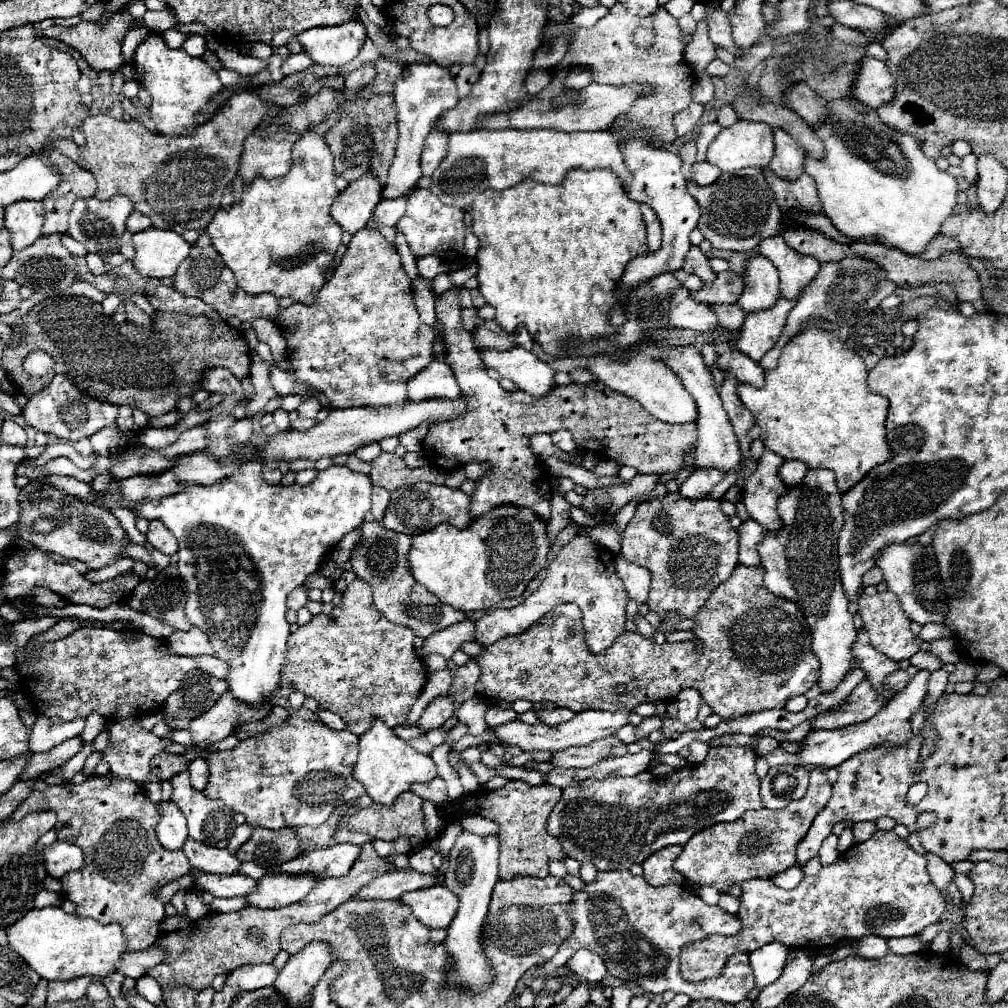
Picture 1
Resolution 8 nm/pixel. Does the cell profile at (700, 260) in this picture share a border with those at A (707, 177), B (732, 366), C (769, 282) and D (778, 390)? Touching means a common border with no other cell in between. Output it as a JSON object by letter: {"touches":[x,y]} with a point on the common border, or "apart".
{"A":"apart","B":"apart","C":"apart","D":"apart"}

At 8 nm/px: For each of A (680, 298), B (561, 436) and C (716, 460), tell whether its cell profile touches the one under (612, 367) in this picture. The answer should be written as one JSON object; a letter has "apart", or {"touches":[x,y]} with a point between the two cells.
{"A":"apart","B":"apart","C":{"touches":[693,399]}}

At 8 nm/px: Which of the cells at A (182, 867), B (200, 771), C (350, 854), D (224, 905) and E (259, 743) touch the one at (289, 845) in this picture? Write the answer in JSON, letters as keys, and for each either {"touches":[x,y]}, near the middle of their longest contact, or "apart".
{"A":"apart","B":"apart","C":{"touches":[288,861]},"D":"apart","E":{"touches":[273,829]}}

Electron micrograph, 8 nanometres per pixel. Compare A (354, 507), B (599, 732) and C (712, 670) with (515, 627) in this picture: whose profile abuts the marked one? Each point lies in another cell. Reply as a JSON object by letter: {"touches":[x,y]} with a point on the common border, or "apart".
{"A":"apart","B":"apart","C":{"touches":[582,626]}}

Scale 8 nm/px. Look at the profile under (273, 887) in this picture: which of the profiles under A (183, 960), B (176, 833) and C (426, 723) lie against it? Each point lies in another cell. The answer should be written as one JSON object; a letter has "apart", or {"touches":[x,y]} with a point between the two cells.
{"A":{"touches":[285,905]},"B":"apart","C":"apart"}

